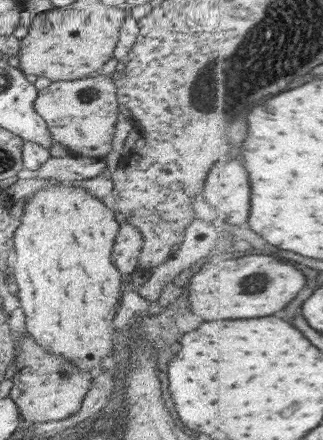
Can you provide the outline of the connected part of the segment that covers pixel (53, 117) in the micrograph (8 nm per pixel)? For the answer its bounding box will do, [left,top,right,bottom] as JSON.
[33,75,120,156]

